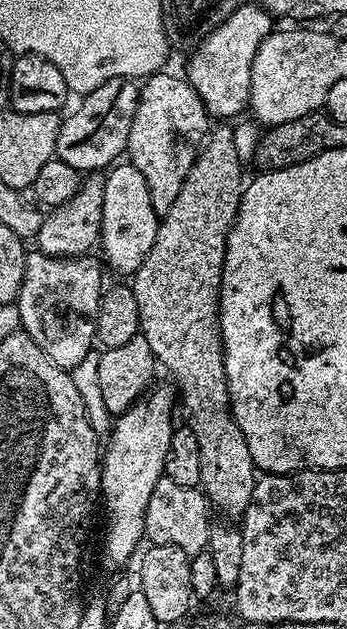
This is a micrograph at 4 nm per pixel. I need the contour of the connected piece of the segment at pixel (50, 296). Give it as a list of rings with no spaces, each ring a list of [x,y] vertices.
[[[42,252],[28,253],[25,276],[21,280],[19,289],[17,305],[22,333],[29,335],[43,349],[45,356],[53,360],[53,364],[57,364],[62,370],[68,372],[85,360],[86,354],[93,350],[97,342],[95,317],[99,298],[105,289],[105,281],[103,282],[104,267],[98,261],[95,263],[93,259],[94,257],[91,256],[54,258]]]

